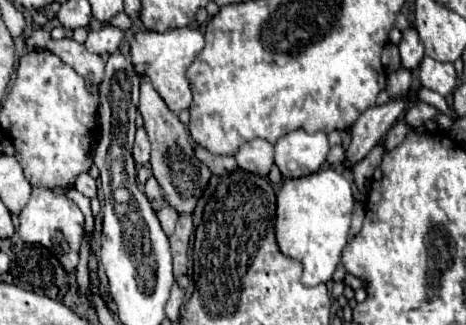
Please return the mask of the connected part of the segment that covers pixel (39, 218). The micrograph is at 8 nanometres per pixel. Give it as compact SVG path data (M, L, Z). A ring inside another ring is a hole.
M33 189L29 203L19 213L19 237L25 243L41 243L51 249L63 263L67 273L73 273L79 261L79 247L83 241L83 213L69 197L53 197L49 189Z

